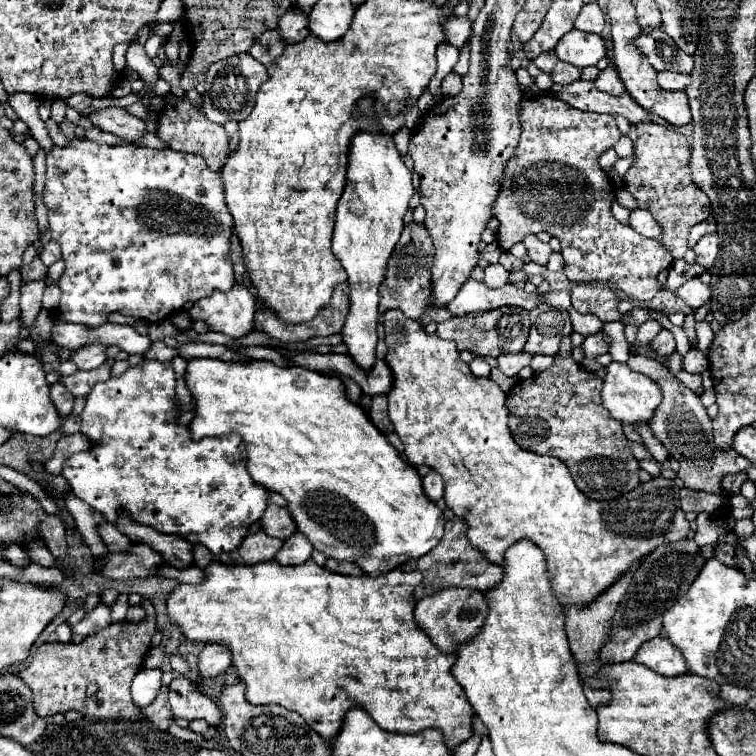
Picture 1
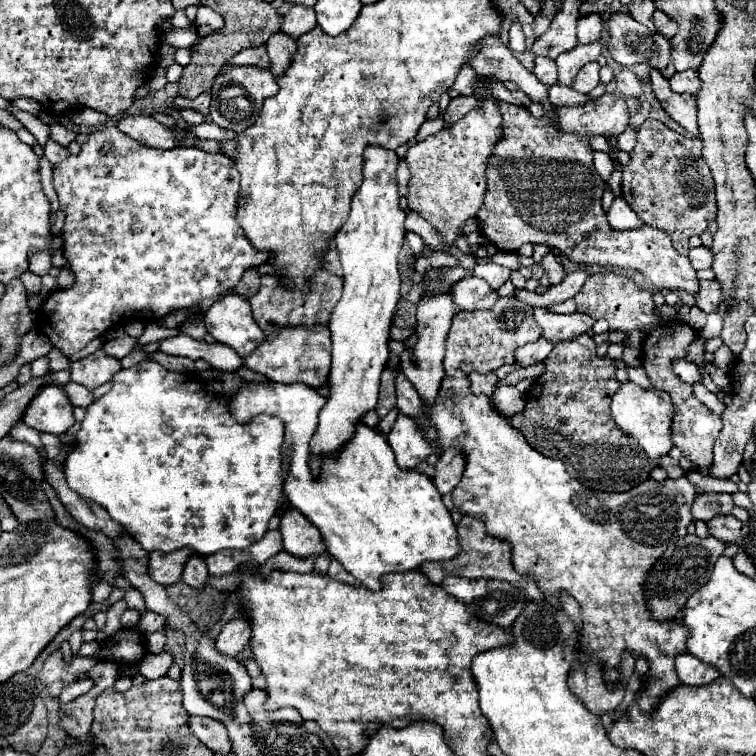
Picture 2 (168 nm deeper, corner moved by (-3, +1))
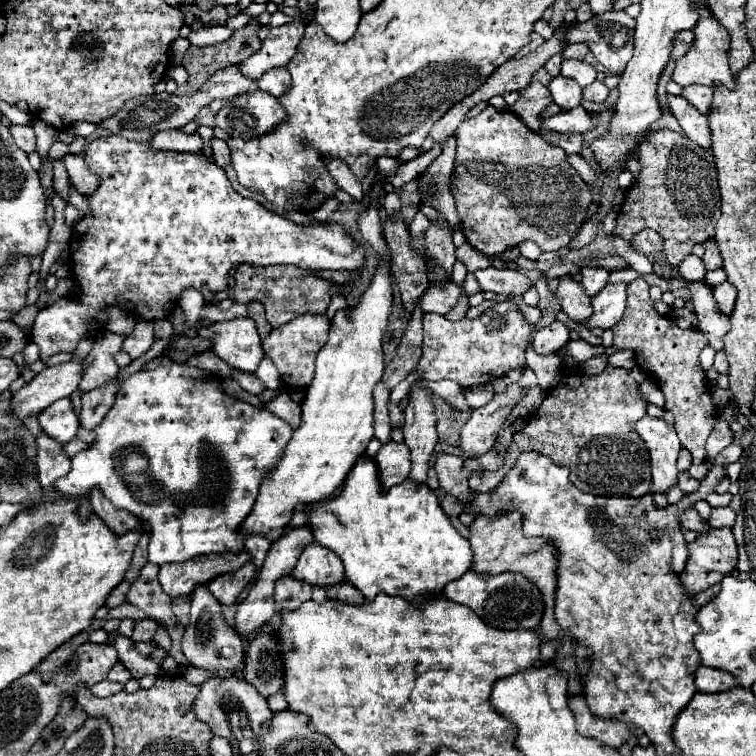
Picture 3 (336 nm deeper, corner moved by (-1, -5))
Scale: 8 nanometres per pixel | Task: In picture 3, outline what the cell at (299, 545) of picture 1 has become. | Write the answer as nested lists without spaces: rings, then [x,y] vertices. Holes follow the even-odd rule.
[[[282,576],[274,588],[274,600],[276,600],[278,612],[286,608],[290,610],[298,608],[304,600],[310,600],[310,596],[312,596],[312,586],[292,576]]]

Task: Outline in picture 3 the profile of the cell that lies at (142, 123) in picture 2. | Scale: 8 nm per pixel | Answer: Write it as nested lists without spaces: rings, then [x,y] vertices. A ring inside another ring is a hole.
[[[162,130],[152,136],[150,146],[158,150],[172,150],[172,152],[200,152],[204,140],[194,134],[184,134],[180,130]]]

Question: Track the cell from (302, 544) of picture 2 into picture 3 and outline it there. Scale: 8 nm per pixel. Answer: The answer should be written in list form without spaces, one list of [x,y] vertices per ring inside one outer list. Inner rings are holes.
[[[310,542],[306,550],[302,550],[292,574],[294,578],[302,578],[310,584],[330,586],[344,580],[344,566],[336,552],[318,542]]]

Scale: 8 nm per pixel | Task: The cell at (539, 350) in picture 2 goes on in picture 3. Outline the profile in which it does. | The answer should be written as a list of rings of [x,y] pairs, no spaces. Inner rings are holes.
[[[552,322],[550,326],[536,332],[532,346],[536,354],[546,356],[546,354],[552,354],[554,350],[560,350],[568,340],[570,340],[568,326],[562,322]]]

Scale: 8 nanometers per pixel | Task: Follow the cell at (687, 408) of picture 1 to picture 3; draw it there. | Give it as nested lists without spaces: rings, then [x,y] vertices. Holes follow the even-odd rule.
[[[636,278],[626,288],[626,310],[622,320],[612,326],[614,344],[636,352],[636,364],[652,378],[666,396],[666,408],[674,414],[674,428],[680,444],[692,454],[692,464],[702,464],[706,458],[706,438],[712,432],[718,408],[710,400],[710,390],[704,382],[704,370],[698,362],[700,350],[708,344],[698,328],[680,328],[674,320],[660,316],[650,300],[650,286]]]

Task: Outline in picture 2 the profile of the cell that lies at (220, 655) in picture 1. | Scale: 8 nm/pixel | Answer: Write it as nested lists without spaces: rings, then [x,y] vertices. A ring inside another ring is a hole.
[[[234,616],[230,622],[224,624],[222,632],[218,634],[216,638],[216,648],[222,652],[222,654],[228,654],[228,656],[236,656],[250,640],[250,634],[252,628],[248,628],[248,620],[244,620],[242,616]]]

